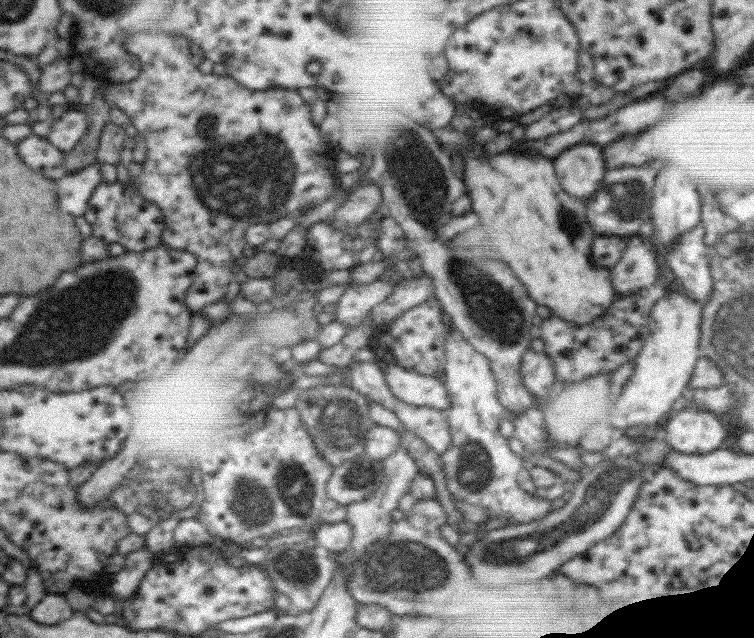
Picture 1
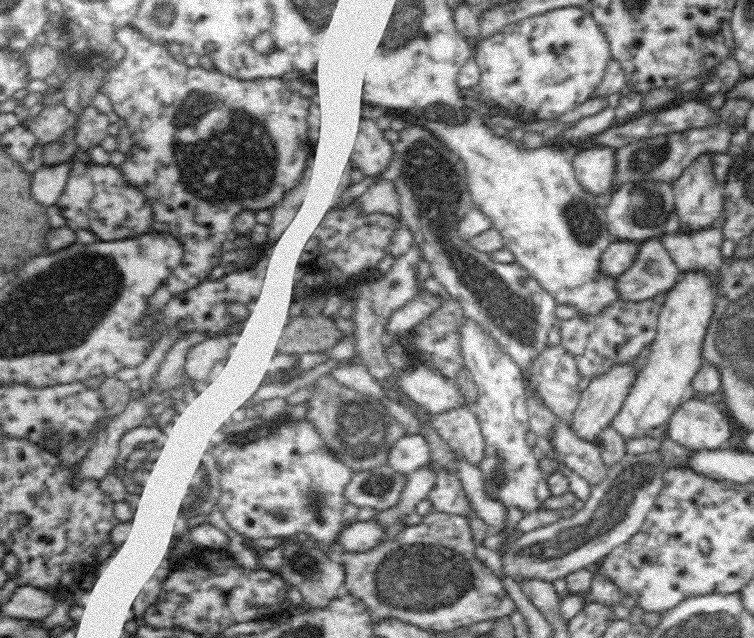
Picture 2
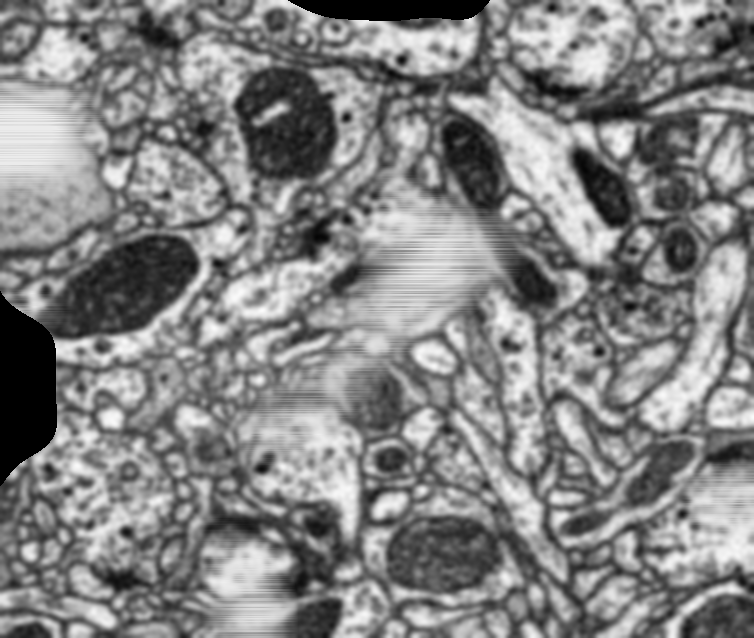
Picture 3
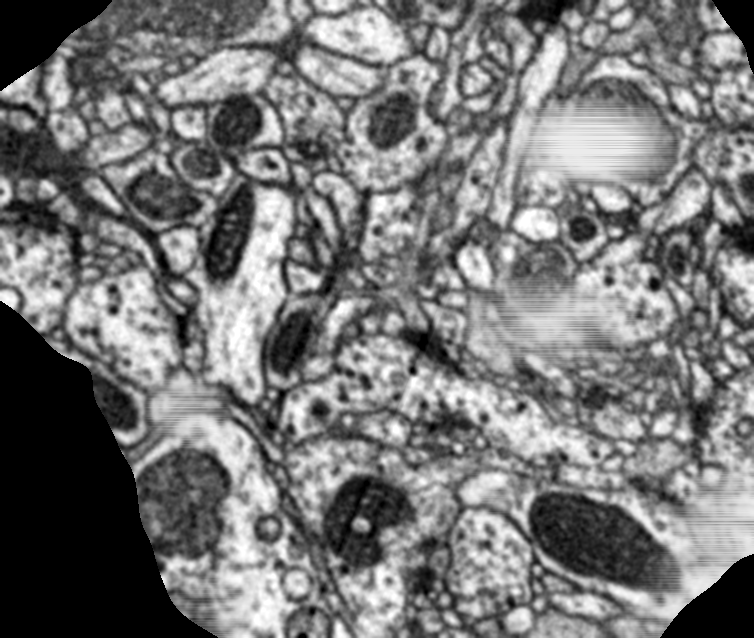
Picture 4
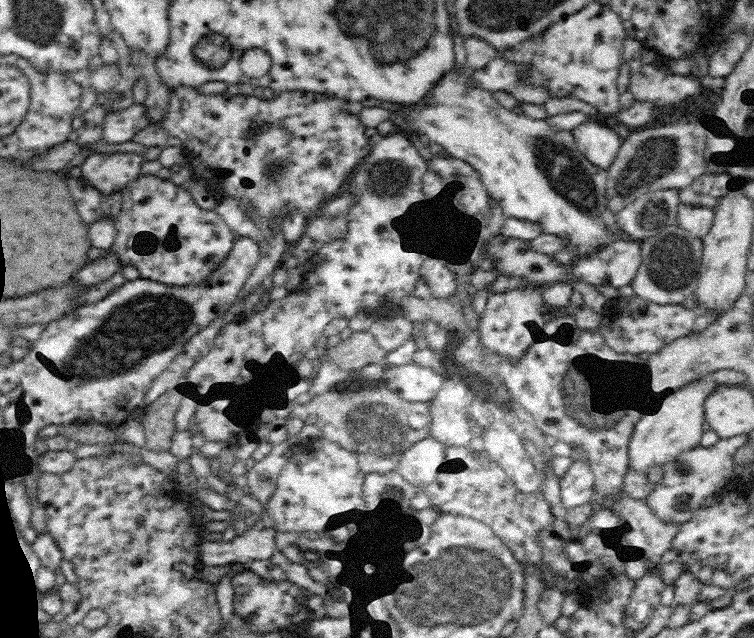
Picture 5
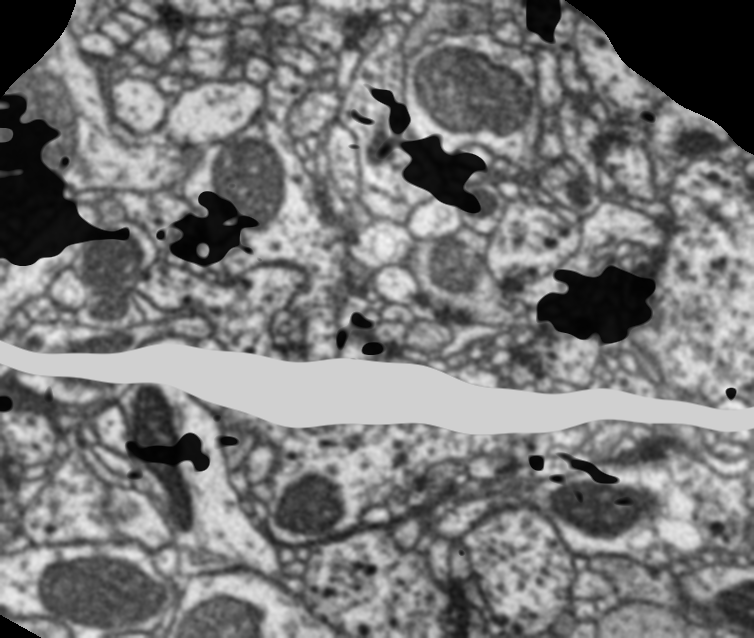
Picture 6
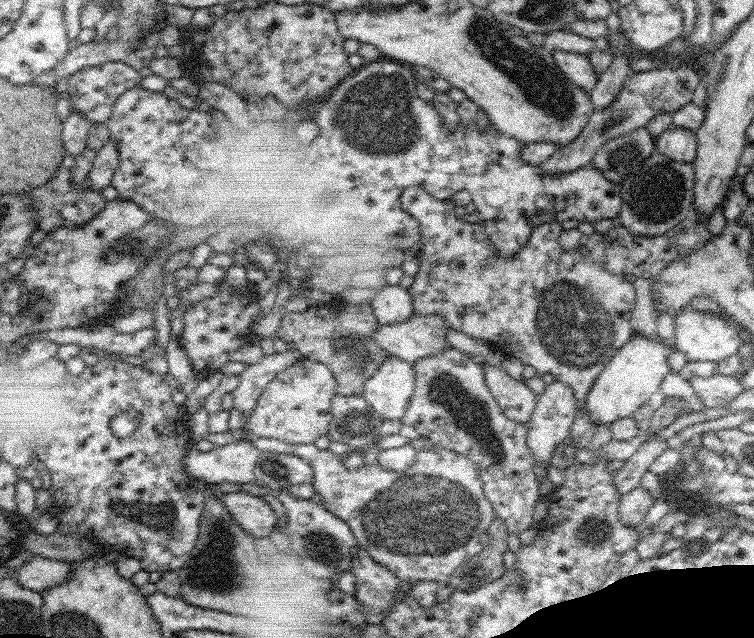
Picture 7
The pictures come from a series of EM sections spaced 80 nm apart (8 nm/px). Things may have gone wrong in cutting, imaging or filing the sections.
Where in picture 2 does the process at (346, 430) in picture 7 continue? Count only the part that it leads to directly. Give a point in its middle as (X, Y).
(380, 489)

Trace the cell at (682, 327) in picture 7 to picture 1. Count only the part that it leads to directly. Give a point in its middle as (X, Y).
(692, 431)

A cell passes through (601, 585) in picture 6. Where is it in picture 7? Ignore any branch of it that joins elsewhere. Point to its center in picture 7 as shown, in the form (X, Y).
(100, 177)

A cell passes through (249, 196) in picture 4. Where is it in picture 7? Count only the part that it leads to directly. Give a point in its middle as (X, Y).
(526, 96)

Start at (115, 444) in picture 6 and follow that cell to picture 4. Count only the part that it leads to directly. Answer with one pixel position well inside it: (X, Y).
(178, 247)

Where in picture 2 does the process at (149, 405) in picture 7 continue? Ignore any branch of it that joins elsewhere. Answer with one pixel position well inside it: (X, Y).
(24, 494)

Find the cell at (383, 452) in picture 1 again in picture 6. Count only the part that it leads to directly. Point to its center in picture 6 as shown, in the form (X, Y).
(439, 217)

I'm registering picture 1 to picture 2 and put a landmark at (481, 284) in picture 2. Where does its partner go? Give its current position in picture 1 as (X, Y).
(466, 278)

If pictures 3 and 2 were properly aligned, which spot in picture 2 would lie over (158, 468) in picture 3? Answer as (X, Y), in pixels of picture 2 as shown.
(100, 483)

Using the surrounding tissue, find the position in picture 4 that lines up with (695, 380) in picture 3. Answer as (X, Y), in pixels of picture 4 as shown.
(333, 29)

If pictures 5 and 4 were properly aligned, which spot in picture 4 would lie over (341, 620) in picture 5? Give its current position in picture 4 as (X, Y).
(714, 210)

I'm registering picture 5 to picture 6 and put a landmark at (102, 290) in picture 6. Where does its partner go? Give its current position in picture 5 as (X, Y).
(662, 227)

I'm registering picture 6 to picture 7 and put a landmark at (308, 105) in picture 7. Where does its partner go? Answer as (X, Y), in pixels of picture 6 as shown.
(368, 541)

